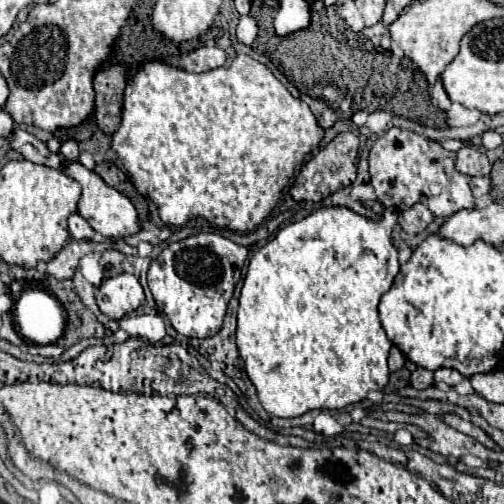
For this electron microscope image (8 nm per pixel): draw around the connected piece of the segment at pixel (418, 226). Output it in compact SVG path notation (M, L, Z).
M415 204L399 214L399 224L407 234L423 232L431 220L433 220L433 214L423 204Z

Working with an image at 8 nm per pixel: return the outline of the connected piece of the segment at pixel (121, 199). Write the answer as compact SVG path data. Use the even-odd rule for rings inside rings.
M69 162L65 166L65 174L71 176L73 180L77 180L83 188L83 194L81 194L81 200L79 200L79 214L91 224L91 228L99 234L103 234L105 238L109 240L119 240L119 238L127 238L131 234L137 234L141 230L141 224L139 224L139 216L137 216L137 210L133 206L133 202L123 196L119 190L107 186L101 176L97 176L95 172L89 172L83 164L79 162Z

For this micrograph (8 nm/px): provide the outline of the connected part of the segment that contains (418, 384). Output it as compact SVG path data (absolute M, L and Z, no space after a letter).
M417 368L411 374L411 386L417 390L425 390L425 388L433 386L433 372L427 368Z

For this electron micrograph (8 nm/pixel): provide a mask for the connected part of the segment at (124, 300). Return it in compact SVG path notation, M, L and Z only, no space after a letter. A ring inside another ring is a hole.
M133 274L105 278L97 286L95 298L99 310L111 320L121 320L125 314L135 312L145 302L143 288Z

